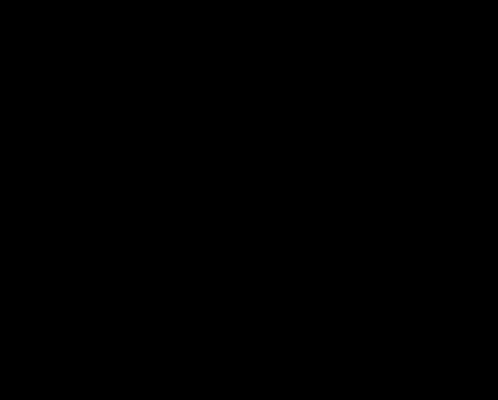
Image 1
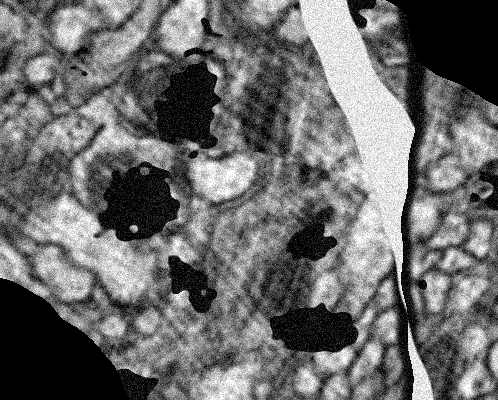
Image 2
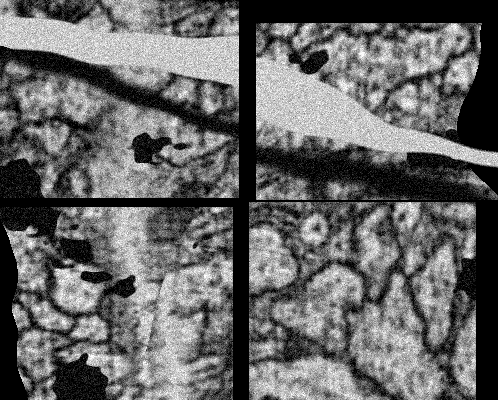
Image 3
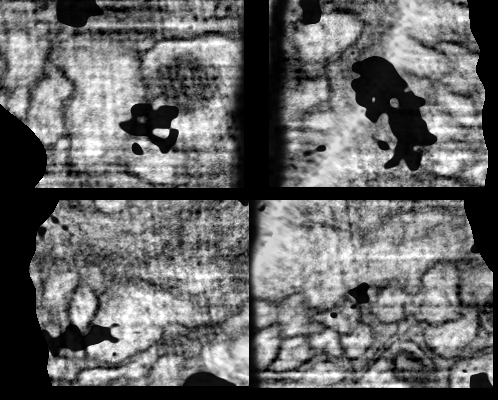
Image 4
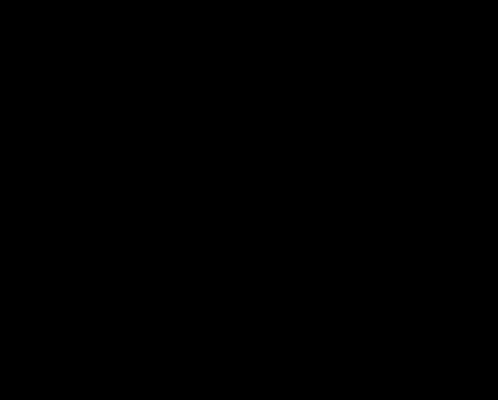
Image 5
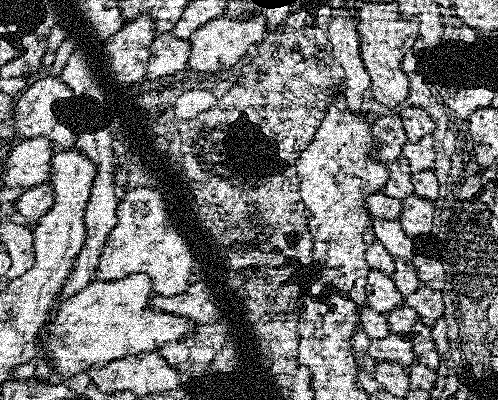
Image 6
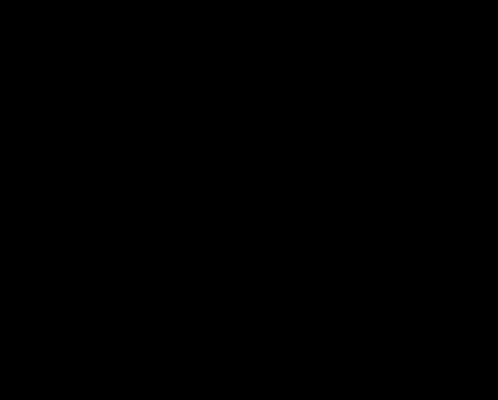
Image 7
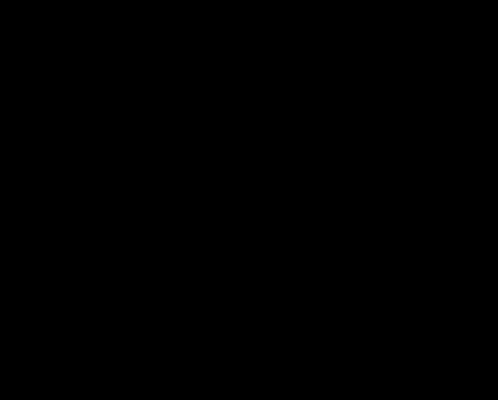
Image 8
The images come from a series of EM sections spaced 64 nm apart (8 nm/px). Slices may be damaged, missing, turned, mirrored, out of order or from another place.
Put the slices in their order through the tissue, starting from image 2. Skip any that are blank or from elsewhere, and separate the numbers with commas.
2, 4, 6, 3

